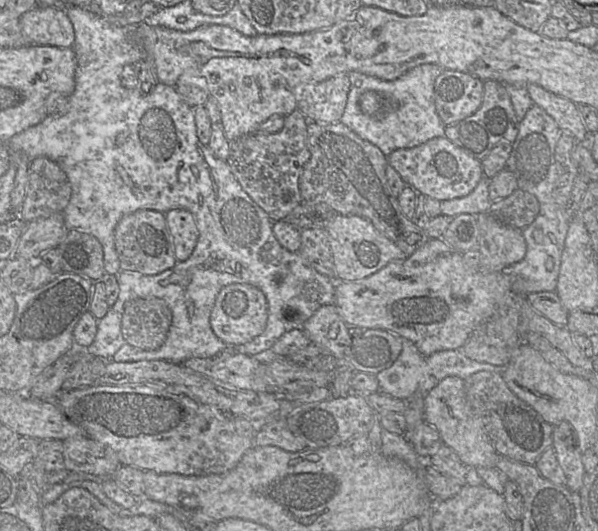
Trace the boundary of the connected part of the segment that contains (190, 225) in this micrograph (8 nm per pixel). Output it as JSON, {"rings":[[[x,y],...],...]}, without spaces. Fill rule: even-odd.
{"rings":[[[172,209],[165,213],[165,218],[173,238],[175,257],[178,262],[185,261],[194,251],[199,237],[195,219],[185,209]]]}

